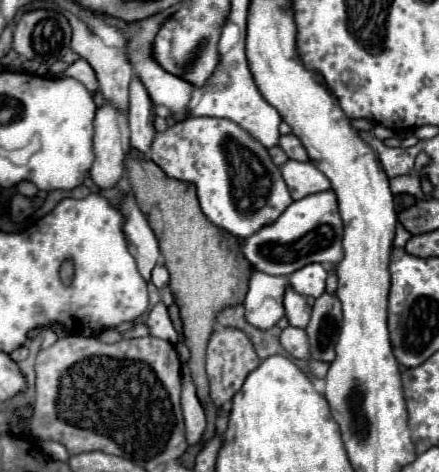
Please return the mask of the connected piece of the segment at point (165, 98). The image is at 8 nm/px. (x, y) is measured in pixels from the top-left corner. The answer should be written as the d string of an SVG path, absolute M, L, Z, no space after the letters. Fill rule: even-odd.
M152 16L148 20L142 20L140 24L142 24L142 30L128 40L128 54L130 54L130 62L134 66L134 74L142 80L142 84L146 86L146 90L148 90L148 94L150 94L150 98L152 98L152 102L156 106L166 106L166 108L170 108L174 112L174 116L178 120L184 120L188 116L186 114L186 104L190 102L190 94L192 94L194 88L188 82L164 72L150 56L150 42L152 42L154 34L158 32L158 26L162 24L162 18L160 16ZM138 46L142 46L142 50L138 50Z

